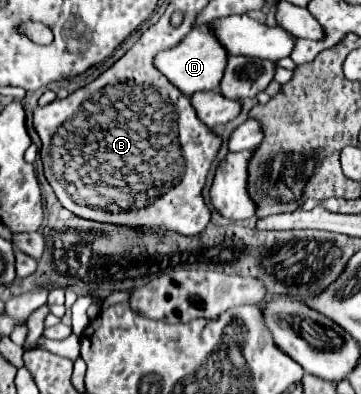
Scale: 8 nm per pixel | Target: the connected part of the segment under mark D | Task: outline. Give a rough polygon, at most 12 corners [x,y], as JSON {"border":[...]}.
{"border":[[203,24],[153,64],[191,96],[219,90],[227,52]]}

